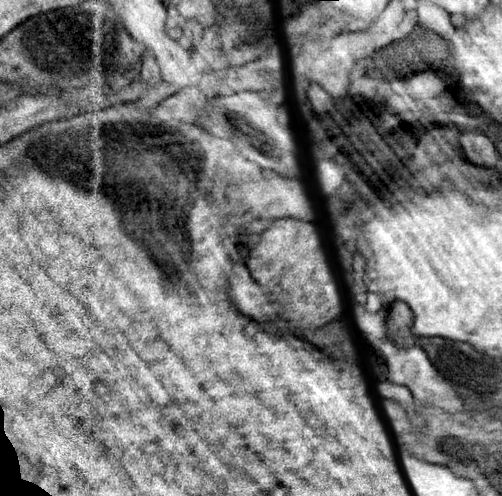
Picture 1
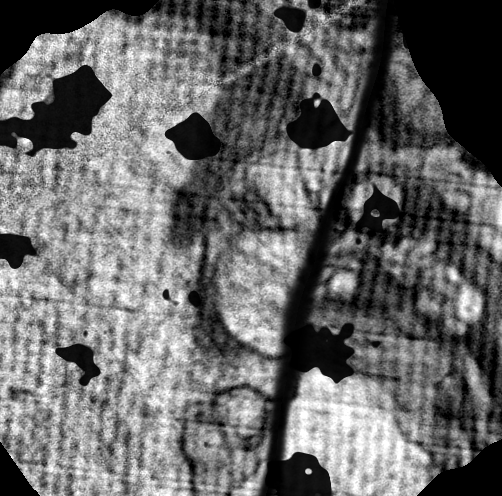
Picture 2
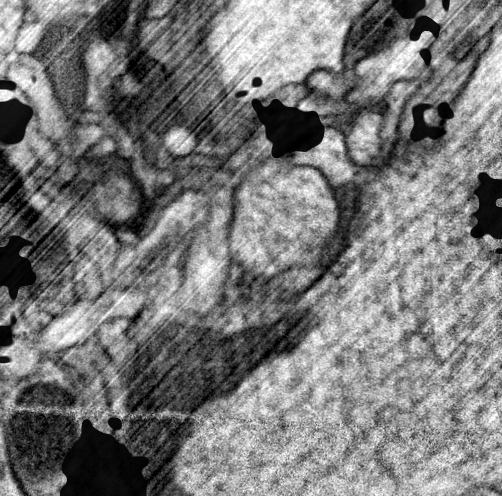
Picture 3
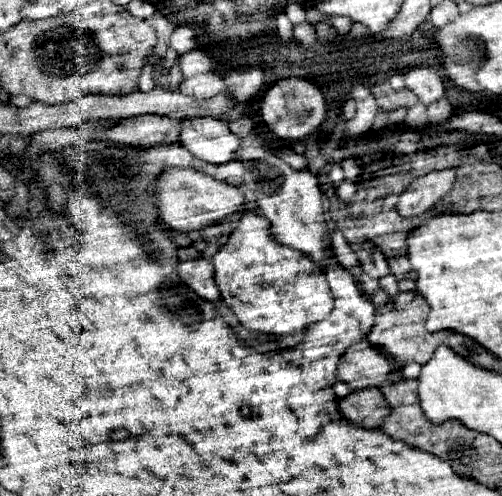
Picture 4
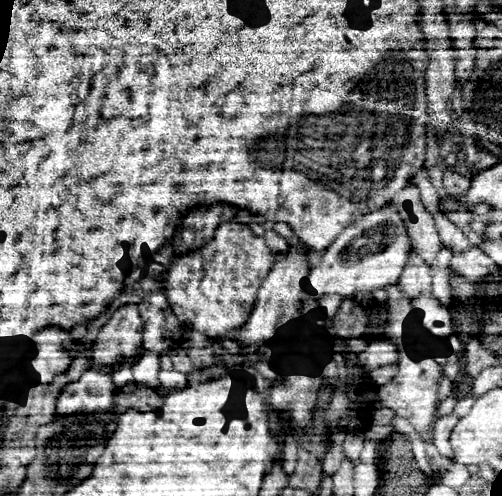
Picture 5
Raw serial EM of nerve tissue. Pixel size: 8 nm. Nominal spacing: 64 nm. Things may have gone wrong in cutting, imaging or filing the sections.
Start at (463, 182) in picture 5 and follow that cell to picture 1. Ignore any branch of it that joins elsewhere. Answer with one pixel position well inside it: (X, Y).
(150, 74)

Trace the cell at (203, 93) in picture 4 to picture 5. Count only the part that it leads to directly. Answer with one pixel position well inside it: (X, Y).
(414, 277)

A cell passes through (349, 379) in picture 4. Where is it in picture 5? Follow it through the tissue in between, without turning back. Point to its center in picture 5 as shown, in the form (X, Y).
(121, 339)

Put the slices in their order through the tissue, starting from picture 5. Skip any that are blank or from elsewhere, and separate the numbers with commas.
5, 1, 3, 2, 4

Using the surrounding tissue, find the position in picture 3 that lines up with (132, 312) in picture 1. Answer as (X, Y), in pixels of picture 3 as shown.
(311, 381)

